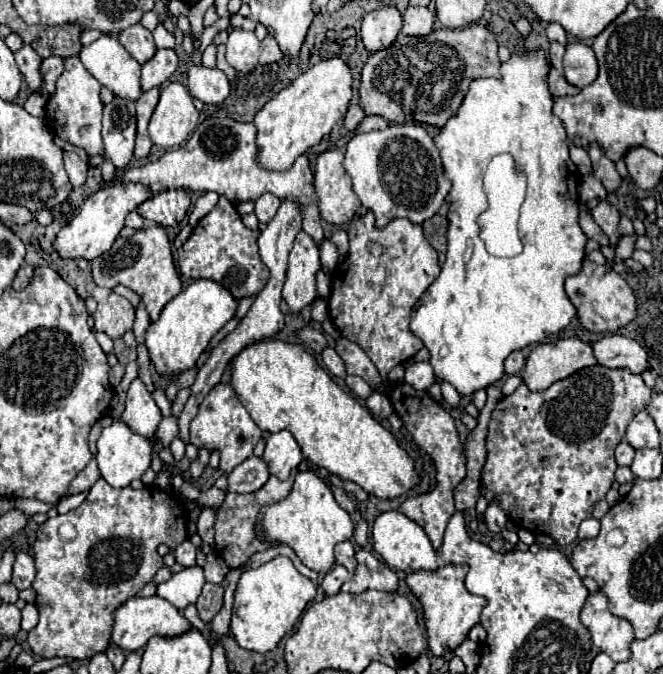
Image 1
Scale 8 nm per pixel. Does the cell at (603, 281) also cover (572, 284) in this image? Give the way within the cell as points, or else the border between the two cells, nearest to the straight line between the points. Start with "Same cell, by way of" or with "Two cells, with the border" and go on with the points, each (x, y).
Same cell, by way of (582, 286)

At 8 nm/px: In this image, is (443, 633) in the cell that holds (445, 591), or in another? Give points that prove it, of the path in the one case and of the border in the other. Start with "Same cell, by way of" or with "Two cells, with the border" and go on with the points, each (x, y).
Same cell, by way of (445, 623)

